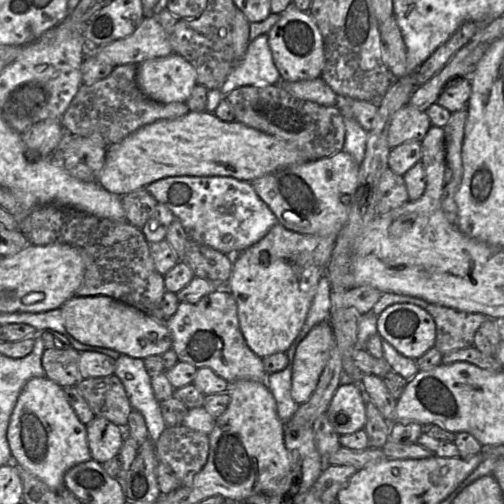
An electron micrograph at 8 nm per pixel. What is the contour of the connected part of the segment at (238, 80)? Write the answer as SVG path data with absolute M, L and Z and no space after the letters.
M270 13L260 22L250 22L247 51L241 60L235 61L226 81L219 89L222 99L242 86L274 85L281 80L273 61L267 33L280 20L279 14Z

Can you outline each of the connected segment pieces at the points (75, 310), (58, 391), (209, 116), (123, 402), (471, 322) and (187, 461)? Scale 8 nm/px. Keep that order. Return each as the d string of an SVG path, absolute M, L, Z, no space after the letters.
M75 295L60 309L66 330L82 344L110 348L123 355L141 359L153 355L161 356L172 349L172 335L166 323L109 296Z
M46 376L32 378L23 387L10 417L7 440L13 456L12 461L36 475L54 491L64 487L64 475L70 468L92 459L86 425L80 421L68 402L64 389Z
M189 111L176 119L159 120L145 125L121 142L109 146L104 166L98 175L98 182L107 191L123 196L170 176L231 176L251 182L281 168L302 162L307 161L301 156L301 153L293 145L278 137L261 132L236 120L223 121L213 112Z
M116 375L81 380L76 388L95 416L106 418L126 430L132 407L124 385Z
M429 304L427 312L435 321L435 347L442 355L473 346L476 331L489 319L484 314L458 311L436 304Z
M175 396L161 401L160 406L167 427L155 442L157 458L175 472L181 487L189 487L208 461L210 447L208 435L182 425L189 408Z

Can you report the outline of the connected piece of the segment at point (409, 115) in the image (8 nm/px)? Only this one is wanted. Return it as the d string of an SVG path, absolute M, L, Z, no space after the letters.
M405 105L393 116L388 132L391 149L410 141L422 142L432 123L424 111Z

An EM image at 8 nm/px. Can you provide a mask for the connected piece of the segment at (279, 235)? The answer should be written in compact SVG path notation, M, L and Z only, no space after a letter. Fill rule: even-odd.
M277 224L257 243L233 256L232 272L226 288L237 303L241 333L249 348L260 358L286 353L306 321L319 280L326 275L327 264L335 247L337 234L304 235Z

